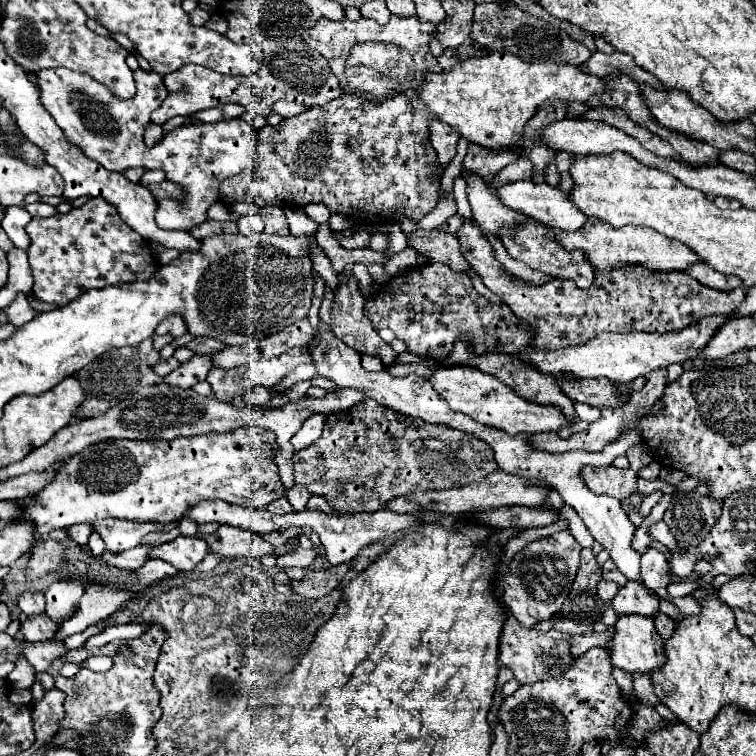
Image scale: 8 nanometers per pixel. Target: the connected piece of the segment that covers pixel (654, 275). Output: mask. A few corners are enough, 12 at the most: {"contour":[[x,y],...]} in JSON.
{"contour":[[464,218],[460,250],[524,322],[532,348],[600,332],[682,330],[732,316],[746,288],[714,290],[646,266],[580,290],[510,274]]}

